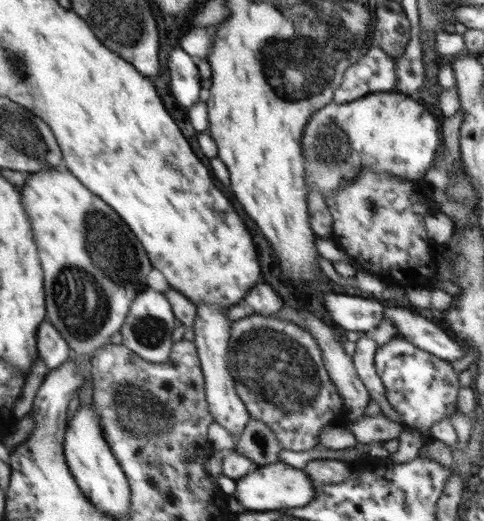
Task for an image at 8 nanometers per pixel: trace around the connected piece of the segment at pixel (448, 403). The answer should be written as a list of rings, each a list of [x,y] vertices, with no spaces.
[[[398,335],[392,342],[377,348],[374,359],[376,371],[386,387],[384,406],[400,413],[404,427],[420,430],[430,437],[430,427],[456,410],[460,385],[450,362],[416,348]]]

